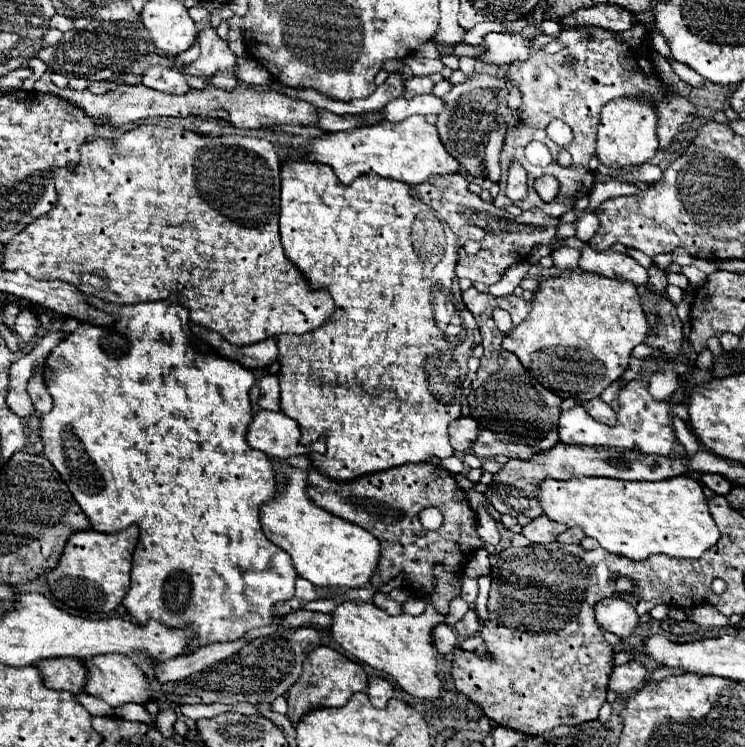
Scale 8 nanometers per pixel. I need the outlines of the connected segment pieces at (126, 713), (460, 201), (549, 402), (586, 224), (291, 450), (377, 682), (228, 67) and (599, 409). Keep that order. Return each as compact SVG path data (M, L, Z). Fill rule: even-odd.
M128 703L114 709L115 715L132 722L142 722L145 724L155 723L156 718L151 716L145 705Z
M462 174L432 176L432 180L426 180L424 184L414 186L412 190L414 190L414 196L424 200L424 204L440 212L442 220L456 234L460 234L460 238L474 240L480 244L480 250L476 254L466 254L464 248L458 250L456 276L468 278L472 282L484 282L486 286L496 284L502 278L504 270L508 270L512 264L526 260L534 246L550 244L550 240L556 234L556 226L560 224L560 218L552 218L544 214L544 210L532 208L516 218L516 226L506 226L508 214L504 210L498 210L494 204L480 200L480 196L472 194L468 190L468 180ZM498 220L500 220L500 226L498 226Z
M474 286L468 288L464 294L464 304L474 314L476 324L482 334L482 346L484 356L480 360L480 370L476 372L478 378L472 382L472 392L468 396L470 402L470 416L480 420L480 436L472 444L472 450L478 458L492 458L496 454L502 454L506 458L522 458L548 452L558 444L558 416L560 416L560 402L562 398L552 394L550 390L542 388L534 378L526 372L526 368L520 364L520 360L506 352L500 342L504 338L504 332L496 328L496 322L492 320L494 308L506 308L506 306L518 306L530 308L530 302L524 298L518 298L514 294L494 298L486 292L478 292ZM506 416L506 418L502 418ZM512 418L512 420L510 420ZM520 438L534 438L534 440L520 440Z
M580 210L576 214L576 238L578 240L588 242L594 236L598 226L600 226L600 220L598 220L596 214L592 214L588 210Z
M260 410L254 416L246 432L246 440L250 448L280 460L290 456L310 454L310 452L324 452L326 448L324 440L318 440L316 444L310 444L310 446L302 446L298 424L286 414L270 412L270 410Z
M374 676L374 678L368 680L368 692L366 694L376 708L386 708L388 700L394 698L394 688L388 680L384 680L380 676Z
M206 28L198 36L198 44L200 44L200 56L196 62L182 68L184 74L194 74L202 78L210 78L220 70L236 74L236 56L228 48L228 44L222 38L218 38L214 28Z
M600 398L588 400L588 402L584 402L582 406L586 408L586 412L588 412L594 420L598 420L598 422L602 422L602 424L608 424L608 426L616 424L616 412L614 412L606 402L602 402Z

